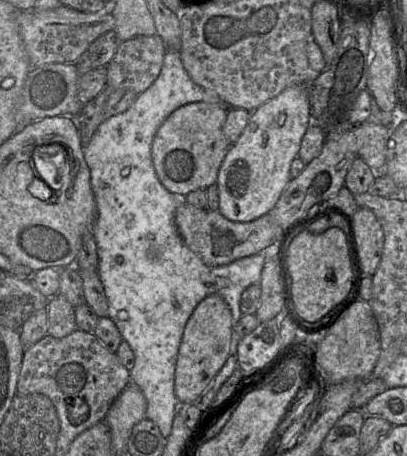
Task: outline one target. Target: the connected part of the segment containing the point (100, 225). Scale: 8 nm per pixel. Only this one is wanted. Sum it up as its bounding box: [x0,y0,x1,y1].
[83,48,265,438]

